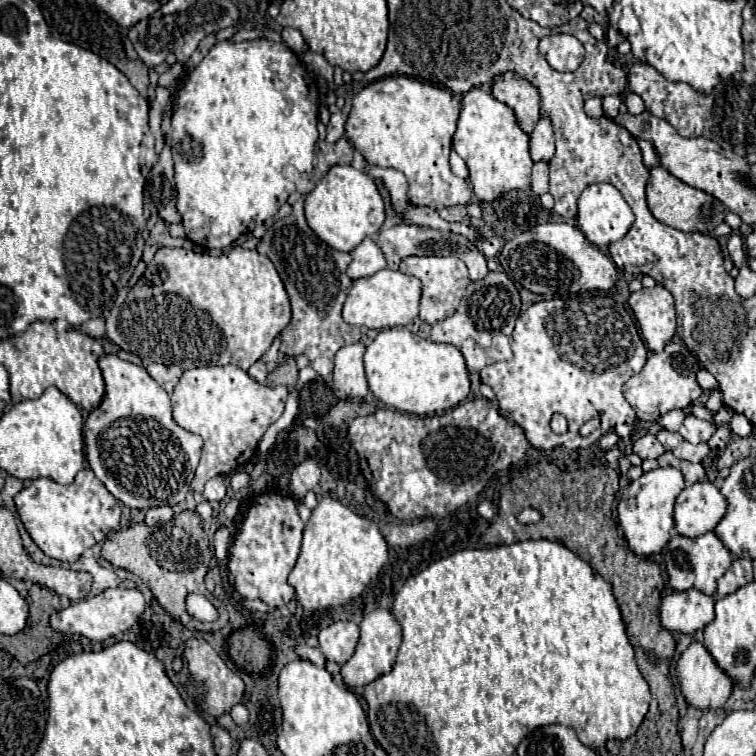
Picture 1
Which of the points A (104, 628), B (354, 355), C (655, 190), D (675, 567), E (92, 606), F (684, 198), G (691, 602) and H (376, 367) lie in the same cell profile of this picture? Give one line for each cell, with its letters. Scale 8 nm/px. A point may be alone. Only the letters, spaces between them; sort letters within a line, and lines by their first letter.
A E
B
C F
D
G
H

